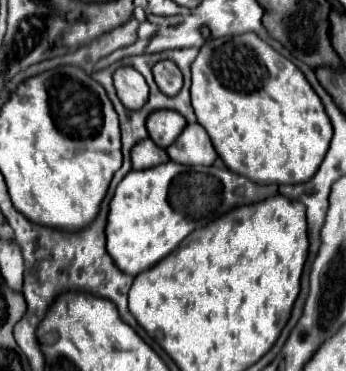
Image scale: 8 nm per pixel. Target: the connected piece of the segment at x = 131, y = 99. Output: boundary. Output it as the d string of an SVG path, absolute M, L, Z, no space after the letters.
M124 65L116 69L114 87L116 87L120 101L130 109L142 107L148 99L148 85L144 77L132 65Z

